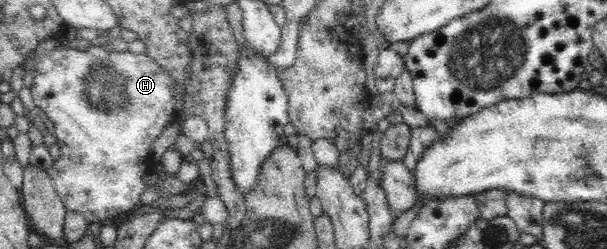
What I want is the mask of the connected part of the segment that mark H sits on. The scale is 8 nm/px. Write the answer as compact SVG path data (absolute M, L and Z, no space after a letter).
M104 39L87 44L84 51L62 44L47 52L35 64L34 82L29 88L32 92L32 99L34 99L34 105L44 112L48 116L48 120L52 122L57 142L61 147L60 158L53 160L52 166L46 171L53 180L53 188L67 211L78 212L89 223L110 223L116 216L122 216L122 214L134 210L140 204L140 195L148 188L147 184L145 184L145 174L152 169L152 165L155 165L150 153L152 144L160 136L162 130L176 120L176 100L173 97L175 87L173 84L171 76L147 53L135 54L128 50L121 52L110 51L104 47Z

